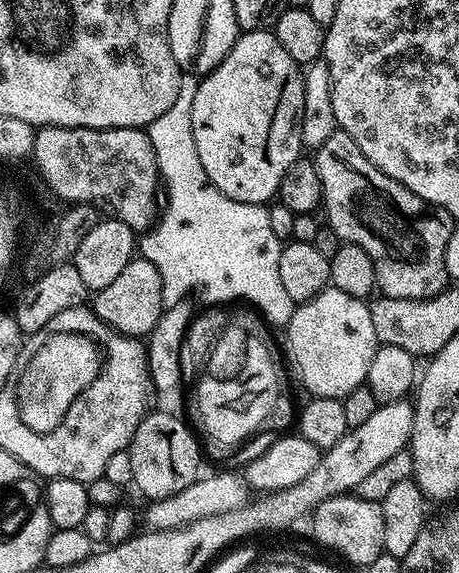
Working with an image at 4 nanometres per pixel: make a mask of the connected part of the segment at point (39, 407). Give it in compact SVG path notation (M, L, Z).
M57 333L36 349L29 364L20 371L17 402L21 420L33 432L50 433L61 424L72 402L92 383L99 372L98 345L84 334Z

